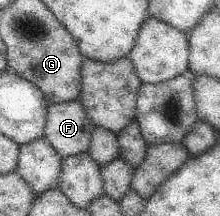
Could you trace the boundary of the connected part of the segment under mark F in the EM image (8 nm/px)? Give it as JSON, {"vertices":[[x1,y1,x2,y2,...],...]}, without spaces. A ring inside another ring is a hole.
{"vertices":[[79,98,48,106,43,137,49,140,62,160,88,152,94,130,95,124]]}

